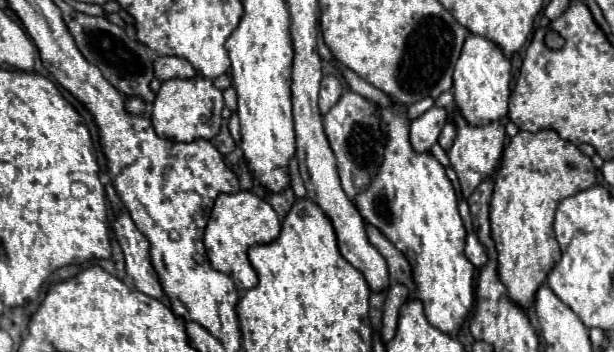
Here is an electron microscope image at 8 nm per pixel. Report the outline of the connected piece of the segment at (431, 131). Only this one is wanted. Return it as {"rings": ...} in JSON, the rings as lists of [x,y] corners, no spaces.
{"rings":[[[430,108],[420,118],[412,120],[410,124],[410,142],[416,152],[428,152],[432,144],[436,144],[438,134],[442,132],[444,124],[448,122],[446,108]]]}

